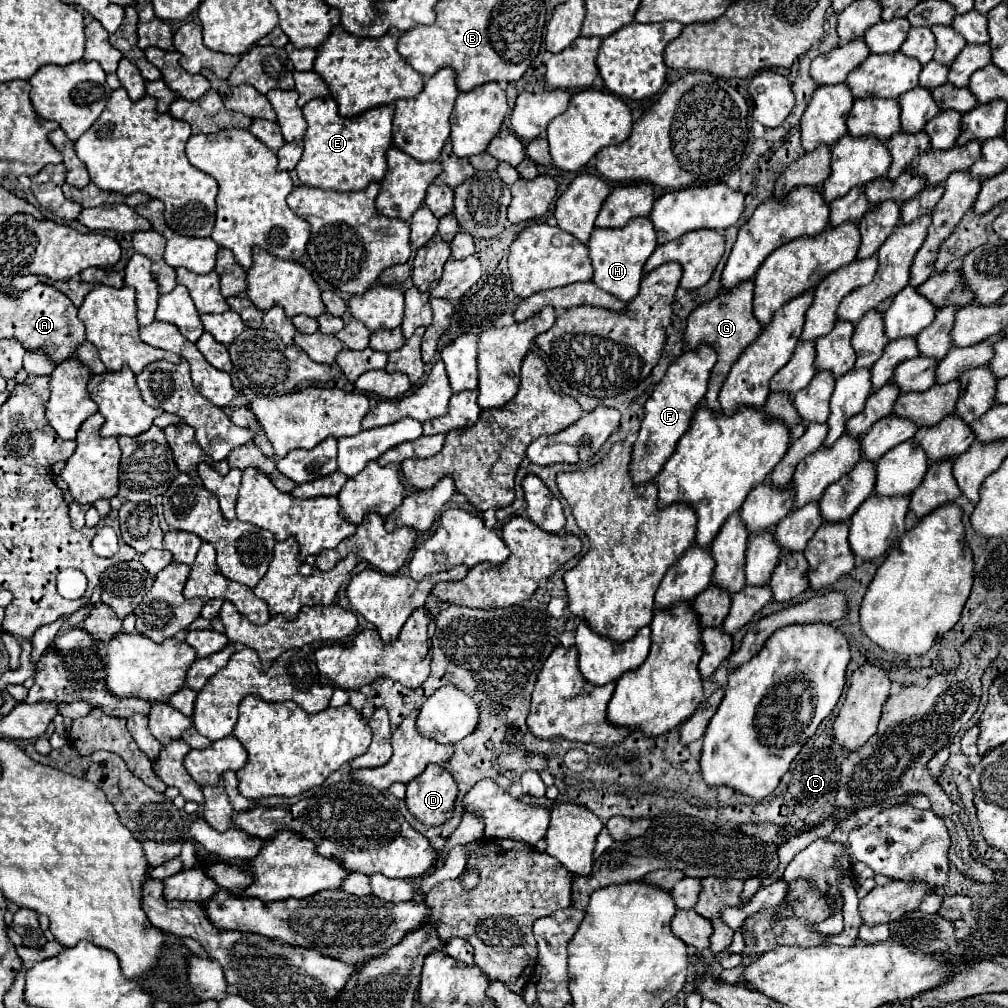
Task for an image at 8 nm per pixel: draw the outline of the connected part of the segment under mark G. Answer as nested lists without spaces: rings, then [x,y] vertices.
[[[746,280],[732,290],[722,290],[716,298],[712,298],[712,302],[706,302],[704,306],[698,306],[688,316],[688,326],[686,326],[686,336],[684,336],[688,346],[698,348],[700,344],[710,344],[718,352],[718,362],[712,370],[708,392],[704,396],[706,406],[714,412],[722,412],[720,402],[718,402],[718,392],[720,392],[732,364],[738,360],[742,350],[748,344],[752,344],[752,340],[756,340],[756,336],[762,330],[762,324],[756,320],[754,310],[752,310],[752,290],[754,290],[754,282]]]

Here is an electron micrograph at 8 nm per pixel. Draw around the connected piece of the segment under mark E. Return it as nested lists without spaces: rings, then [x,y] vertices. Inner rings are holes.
[[[314,98],[302,108],[308,122],[304,154],[296,166],[302,184],[324,190],[364,190],[370,182],[380,182],[386,174],[386,152],[392,146],[392,106],[378,106],[364,114],[344,118],[338,114],[334,98]]]

